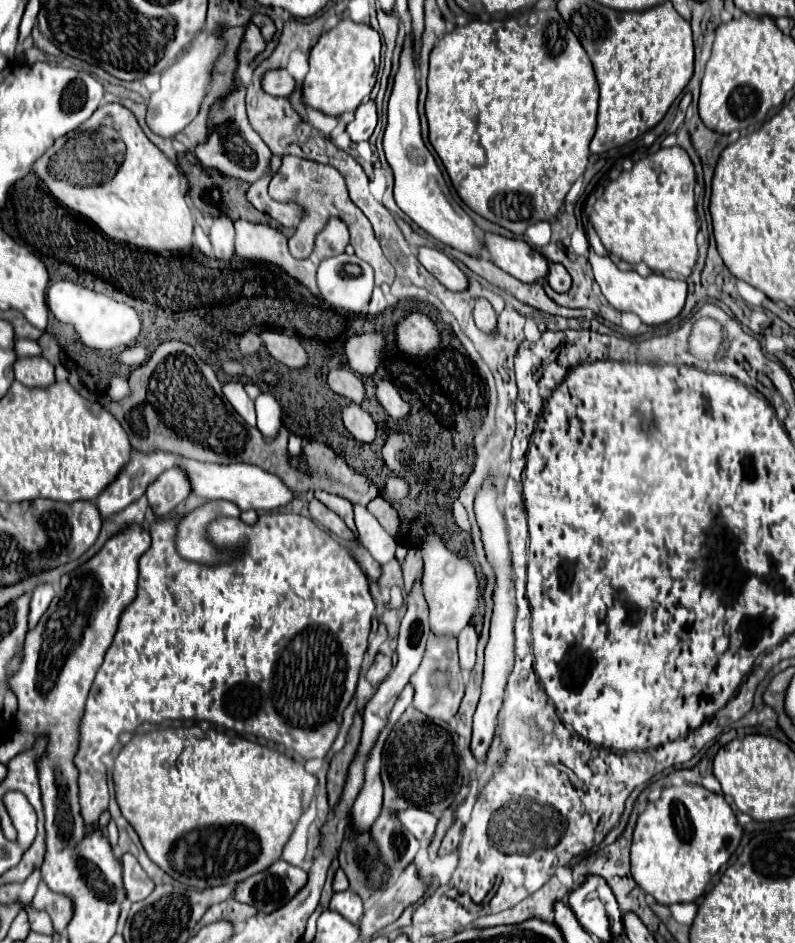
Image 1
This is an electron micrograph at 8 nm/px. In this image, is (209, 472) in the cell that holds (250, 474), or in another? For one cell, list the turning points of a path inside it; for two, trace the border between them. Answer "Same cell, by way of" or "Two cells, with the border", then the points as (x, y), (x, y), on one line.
Same cell, by way of (230, 476)

